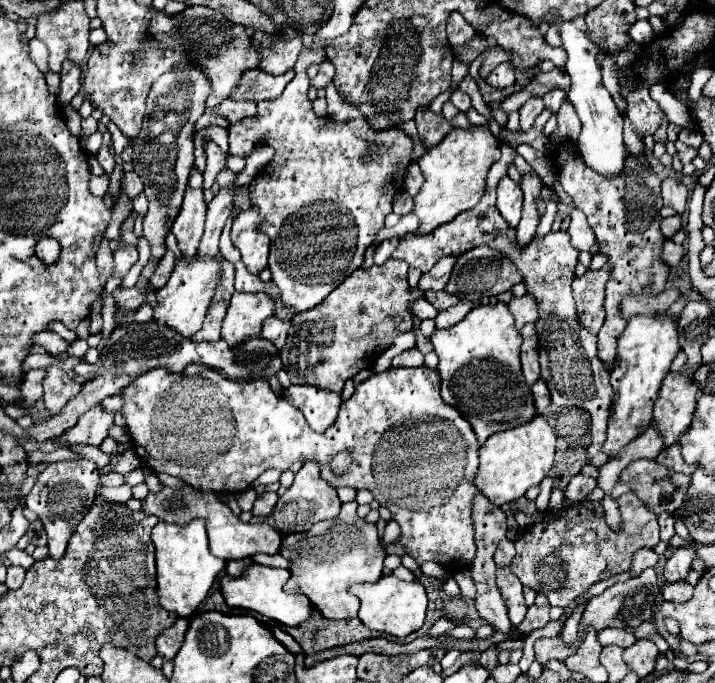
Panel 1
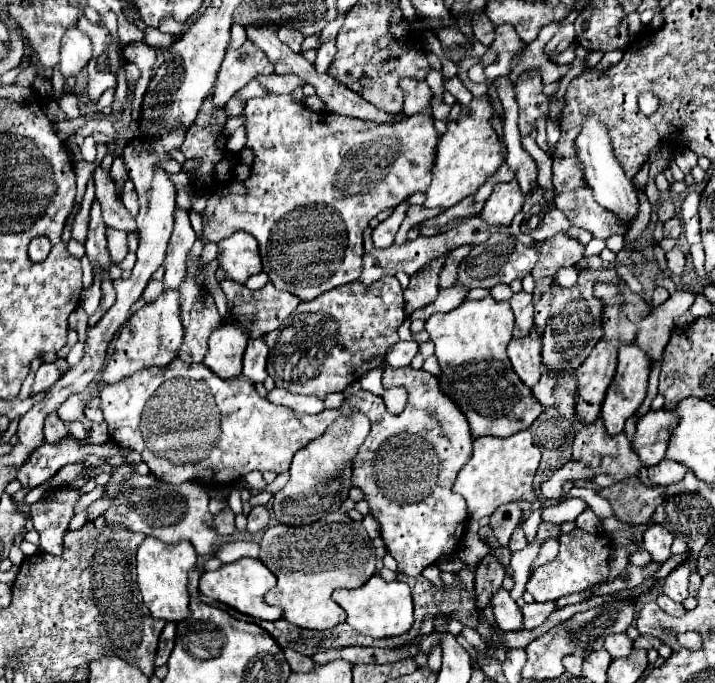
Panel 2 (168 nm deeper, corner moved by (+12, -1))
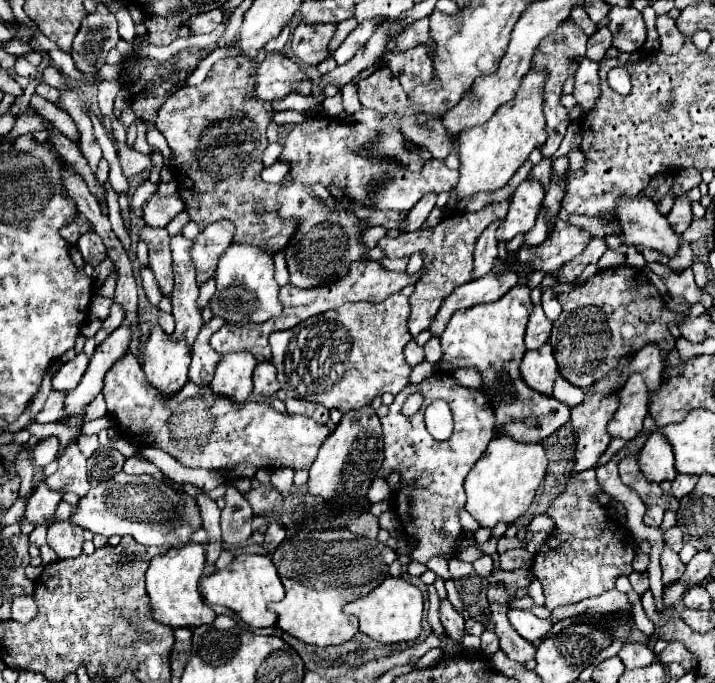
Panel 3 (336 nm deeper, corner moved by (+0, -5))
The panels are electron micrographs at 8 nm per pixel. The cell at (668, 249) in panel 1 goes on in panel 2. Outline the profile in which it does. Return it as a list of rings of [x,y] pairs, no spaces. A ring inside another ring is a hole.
[[[674,247],[672,251],[668,251],[666,259],[668,259],[668,269],[672,275],[680,275],[686,269],[686,255],[682,253],[680,247]]]

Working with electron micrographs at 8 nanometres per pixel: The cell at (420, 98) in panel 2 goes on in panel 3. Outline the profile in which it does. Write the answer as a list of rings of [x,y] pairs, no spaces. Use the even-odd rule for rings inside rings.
[[[418,45],[412,51],[390,53],[386,57],[388,69],[400,79],[406,93],[410,93],[418,85],[434,83],[434,65],[426,55],[426,47]]]

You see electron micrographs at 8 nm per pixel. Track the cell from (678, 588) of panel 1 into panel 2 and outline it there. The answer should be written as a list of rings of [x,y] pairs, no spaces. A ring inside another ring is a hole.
[[[660,595],[660,597],[656,599],[656,603],[658,603],[668,615],[672,615],[672,617],[682,617],[682,615],[686,613],[686,609],[684,609],[682,603],[676,603],[676,601],[668,599],[666,595]]]

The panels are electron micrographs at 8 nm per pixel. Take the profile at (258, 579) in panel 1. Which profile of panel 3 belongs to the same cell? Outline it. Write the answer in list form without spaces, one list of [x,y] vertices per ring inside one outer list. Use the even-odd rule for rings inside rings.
[[[242,553],[234,557],[226,569],[202,579],[202,593],[208,603],[218,603],[232,609],[244,623],[252,627],[272,627],[276,623],[276,613],[270,613],[266,605],[270,601],[284,599],[284,585],[280,583],[276,567],[268,555]]]

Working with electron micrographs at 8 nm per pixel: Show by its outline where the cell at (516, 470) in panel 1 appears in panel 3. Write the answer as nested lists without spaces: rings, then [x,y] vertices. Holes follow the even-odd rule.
[[[494,437],[474,469],[468,473],[468,479],[464,481],[464,489],[468,495],[466,511],[482,527],[492,529],[498,521],[514,523],[528,511],[538,485],[544,481],[546,465],[548,459],[540,443],[524,445],[510,437]]]

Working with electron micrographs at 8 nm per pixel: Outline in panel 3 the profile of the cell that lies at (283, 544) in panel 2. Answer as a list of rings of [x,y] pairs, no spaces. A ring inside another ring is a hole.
[[[302,529],[286,537],[272,553],[272,561],[286,587],[286,597],[271,602],[268,609],[278,613],[276,625],[300,641],[318,647],[340,645],[358,631],[358,619],[344,615],[342,607],[376,589],[386,579],[388,567],[396,557],[396,551],[378,539],[342,531],[316,533]]]

